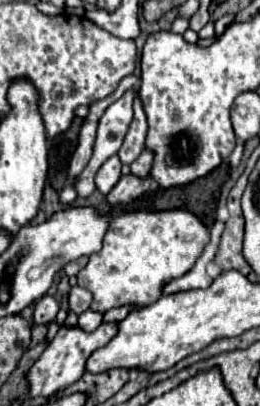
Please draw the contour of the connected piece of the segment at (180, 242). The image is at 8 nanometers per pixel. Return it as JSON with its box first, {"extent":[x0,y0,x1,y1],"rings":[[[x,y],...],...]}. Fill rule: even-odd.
{"extent":[78,209,210,313],"rings":[[[168,209],[168,211],[128,211],[118,215],[104,235],[104,245],[98,253],[90,255],[88,265],[78,273],[78,285],[92,291],[94,301],[90,305],[92,311],[106,313],[112,307],[122,307],[128,303],[136,303],[140,307],[146,307],[160,297],[160,289],[166,281],[176,279],[184,273],[188,273],[198,257],[202,255],[204,247],[210,243],[208,227],[190,211],[186,209]]]}

